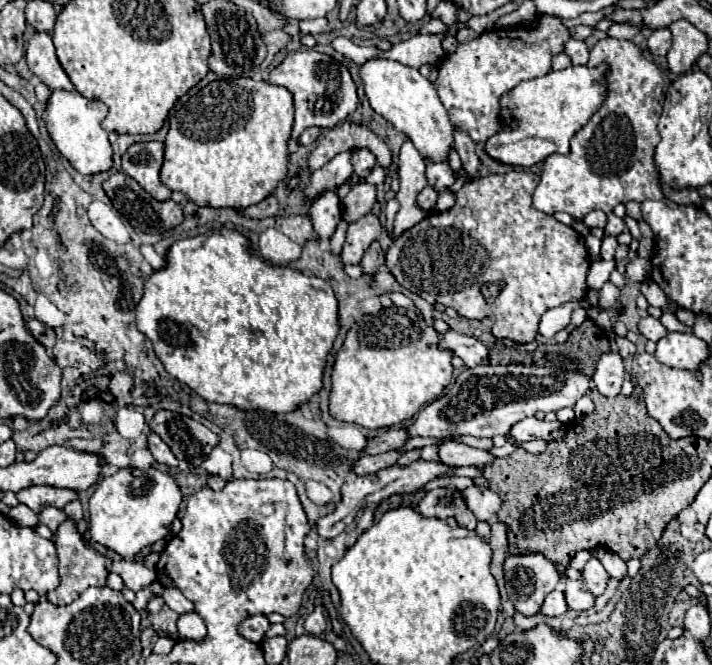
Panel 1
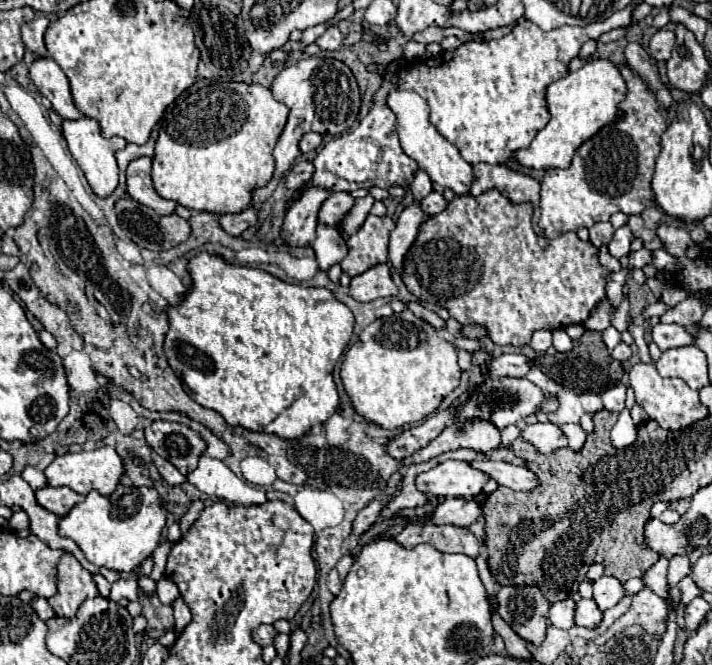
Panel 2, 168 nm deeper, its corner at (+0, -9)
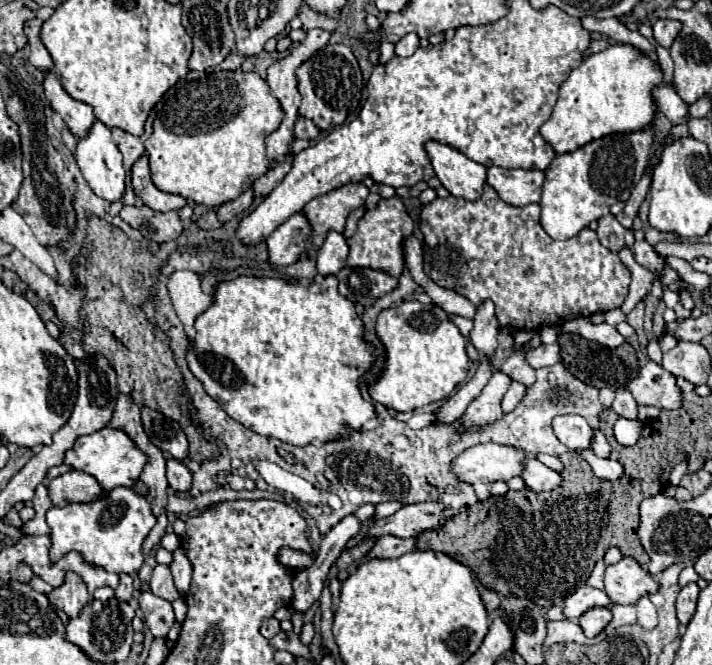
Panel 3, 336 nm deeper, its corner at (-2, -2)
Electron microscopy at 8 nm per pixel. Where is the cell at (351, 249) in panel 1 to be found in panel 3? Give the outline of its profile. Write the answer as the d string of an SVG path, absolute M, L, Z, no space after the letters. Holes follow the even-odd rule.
M398 196L380 200L374 210L368 210L354 232L352 238L348 238L348 266L352 268L372 268L382 270L394 278L400 278L404 270L404 240L414 232L414 222L408 216L402 200Z

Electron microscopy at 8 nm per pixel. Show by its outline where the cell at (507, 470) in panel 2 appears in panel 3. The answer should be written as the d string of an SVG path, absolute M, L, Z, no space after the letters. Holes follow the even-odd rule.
M528 458L528 470L524 470L522 478L526 486L536 492L548 492L562 484L562 476L552 468L544 466L542 462L538 462L536 458Z

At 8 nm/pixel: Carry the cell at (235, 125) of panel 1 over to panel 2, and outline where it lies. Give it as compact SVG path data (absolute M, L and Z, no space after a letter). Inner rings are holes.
M212 83L208 87L202 87L200 91L196 93L188 93L184 97L180 97L178 101L174 101L174 105L170 105L170 109L164 113L164 119L162 119L162 127L160 127L160 137L156 141L156 153L154 153L154 159L152 159L152 181L154 181L154 187L156 191L166 197L166 199L172 199L176 201L178 205L184 205L188 209L194 209L194 211L208 211L208 213L216 213L216 215L226 215L226 213L242 213L244 209L250 207L250 201L254 197L254 191L256 189L262 189L274 175L274 157L272 157L272 151L284 131L284 125L286 125L286 119L288 119L288 113L290 109L276 101L272 97L272 91L268 87L262 87L262 85L248 85L248 83Z

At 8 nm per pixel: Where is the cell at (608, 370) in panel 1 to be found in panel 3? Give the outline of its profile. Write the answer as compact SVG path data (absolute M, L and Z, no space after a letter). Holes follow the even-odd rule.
M620 390L614 398L612 410L622 416L622 418L630 418L630 420L638 420L638 404L634 402L632 394L628 390Z

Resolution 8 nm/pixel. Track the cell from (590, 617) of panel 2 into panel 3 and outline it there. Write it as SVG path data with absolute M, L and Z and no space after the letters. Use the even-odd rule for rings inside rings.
M596 608L596 610L588 610L588 614L580 616L580 626L582 626L582 630L584 630L584 634L588 638L594 638L610 624L610 620L612 620L612 612L610 610Z

